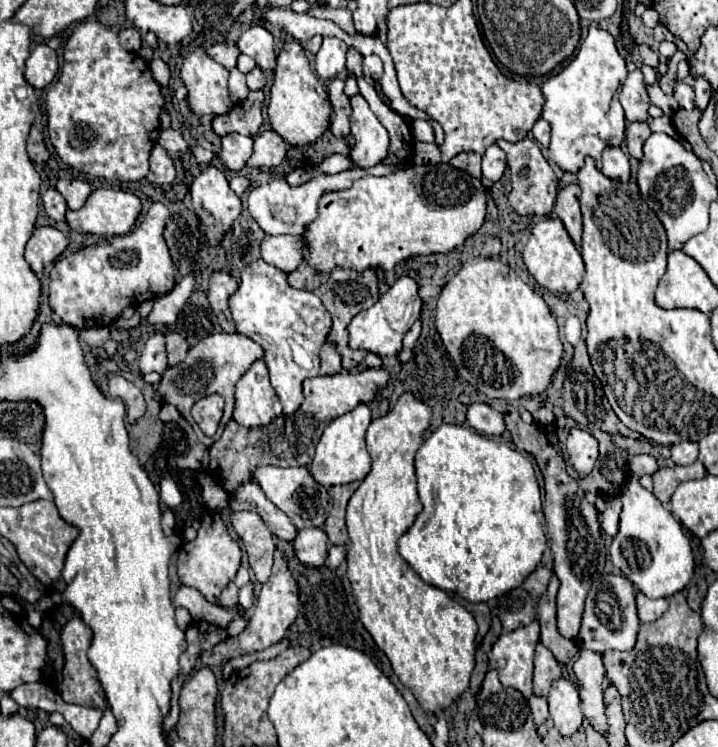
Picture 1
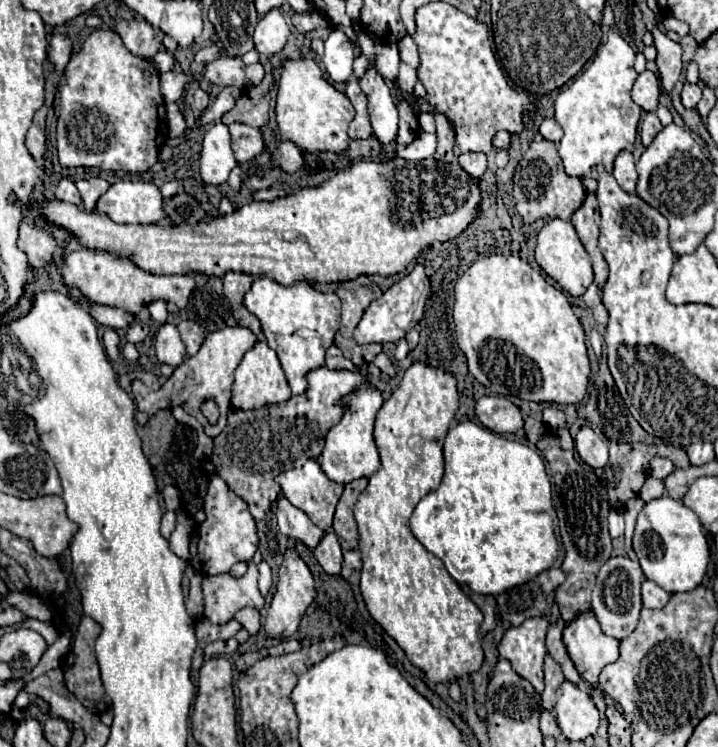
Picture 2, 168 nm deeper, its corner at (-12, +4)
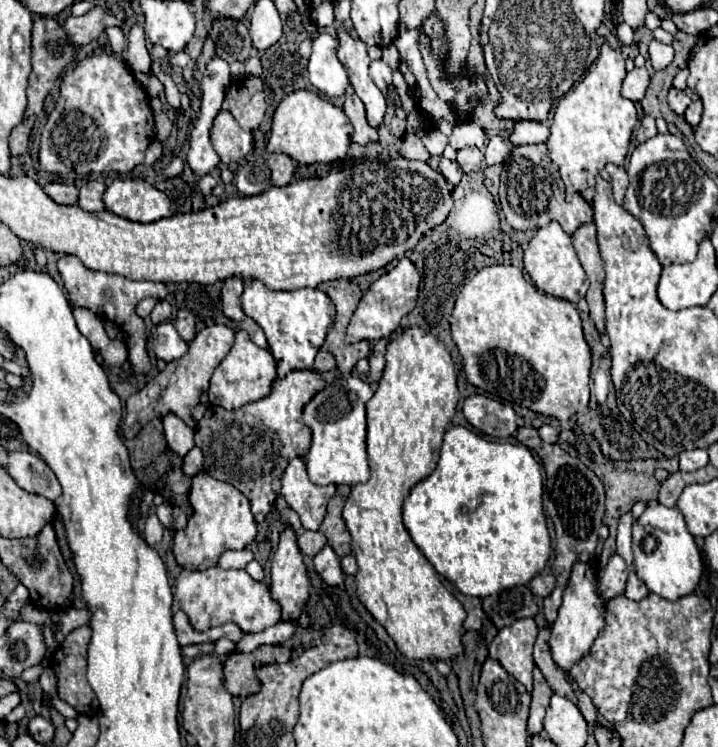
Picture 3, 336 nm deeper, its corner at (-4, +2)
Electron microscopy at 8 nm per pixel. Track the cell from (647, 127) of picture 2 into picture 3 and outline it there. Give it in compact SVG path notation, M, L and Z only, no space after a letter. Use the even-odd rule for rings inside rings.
M644 116L642 122L640 122L636 140L638 140L638 142L646 142L646 140L652 138L652 136L656 136L656 122L654 122L652 116Z

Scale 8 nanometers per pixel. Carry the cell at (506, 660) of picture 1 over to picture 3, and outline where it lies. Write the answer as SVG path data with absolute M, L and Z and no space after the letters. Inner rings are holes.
M532 618L516 620L516 624L502 628L490 644L490 656L498 660L504 670L514 676L518 682L532 690L532 646L536 640L536 622Z

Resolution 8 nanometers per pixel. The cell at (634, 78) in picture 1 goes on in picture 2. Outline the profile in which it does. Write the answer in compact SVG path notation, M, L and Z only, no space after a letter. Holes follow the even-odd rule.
M644 70L642 74L638 74L634 88L632 88L632 100L646 112L654 112L658 106L658 96L660 96L660 88L658 88L658 80L650 70Z

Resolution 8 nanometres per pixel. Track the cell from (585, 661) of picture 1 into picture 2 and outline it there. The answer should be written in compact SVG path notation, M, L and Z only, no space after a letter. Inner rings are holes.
M592 610L564 628L564 644L576 670L592 688L598 688L600 670L616 662L620 646L616 638L602 634Z

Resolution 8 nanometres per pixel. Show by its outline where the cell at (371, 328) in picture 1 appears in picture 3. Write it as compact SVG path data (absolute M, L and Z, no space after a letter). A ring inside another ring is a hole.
M400 258L400 262L386 274L382 274L378 280L370 284L370 288L360 298L360 304L348 324L346 342L360 342L360 340L380 340L388 338L398 326L402 316L406 316L418 298L418 286L420 286L420 274L416 266L408 258Z

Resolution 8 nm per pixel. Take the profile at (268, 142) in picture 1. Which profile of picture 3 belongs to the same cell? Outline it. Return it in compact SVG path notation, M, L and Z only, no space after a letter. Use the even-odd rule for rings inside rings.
M270 154L268 166L272 170L272 184L274 186L288 186L296 174L296 162L286 154Z

